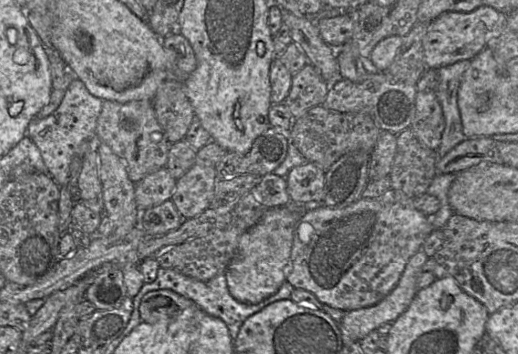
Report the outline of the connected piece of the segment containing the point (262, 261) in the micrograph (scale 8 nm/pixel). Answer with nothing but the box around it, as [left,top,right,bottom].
[225,205,312,304]

